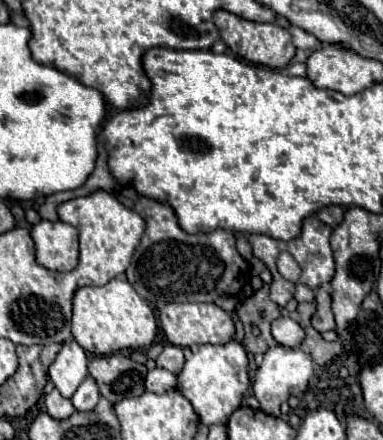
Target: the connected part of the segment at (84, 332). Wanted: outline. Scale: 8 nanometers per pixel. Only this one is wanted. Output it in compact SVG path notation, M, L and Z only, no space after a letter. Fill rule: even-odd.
M115 277L103 287L79 287L73 295L73 339L83 345L91 355L111 355L121 349L145 349L153 343L157 333L157 321L145 299L137 295L131 283L125 277Z

